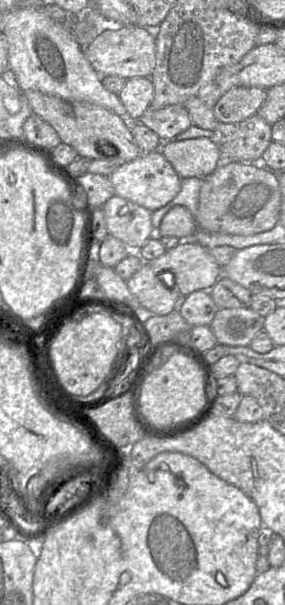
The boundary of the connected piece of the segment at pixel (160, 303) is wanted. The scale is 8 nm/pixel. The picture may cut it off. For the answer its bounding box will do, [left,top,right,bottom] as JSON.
[127,262,182,316]

